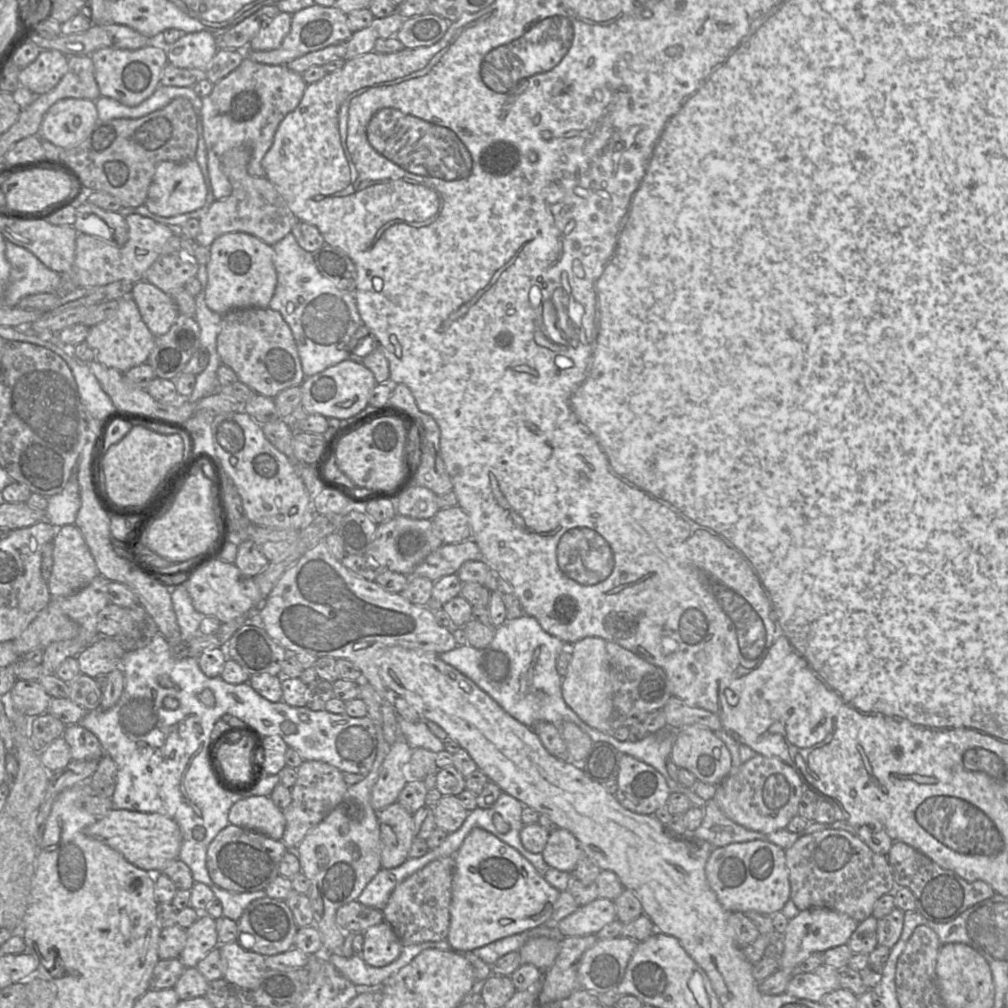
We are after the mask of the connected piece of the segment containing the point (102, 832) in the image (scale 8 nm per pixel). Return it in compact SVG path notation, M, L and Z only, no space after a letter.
M113 808L85 828L85 834L120 852L134 866L155 875L178 859L182 835L175 821L158 813Z

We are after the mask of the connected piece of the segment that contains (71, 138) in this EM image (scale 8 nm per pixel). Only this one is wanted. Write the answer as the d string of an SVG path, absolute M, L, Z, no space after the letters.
M65 98L46 112L38 136L57 147L69 149L80 144L97 121L95 101Z

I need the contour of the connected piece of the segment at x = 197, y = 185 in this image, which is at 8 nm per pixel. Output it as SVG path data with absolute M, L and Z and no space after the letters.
M195 159L185 162L160 162L155 170L144 205L154 215L174 217L204 206L207 189Z

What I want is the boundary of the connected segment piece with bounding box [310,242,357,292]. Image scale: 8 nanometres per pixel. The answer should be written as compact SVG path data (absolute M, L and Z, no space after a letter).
M324 242L321 248L310 253L322 276L330 280L339 290L355 291L356 266L344 251Z

